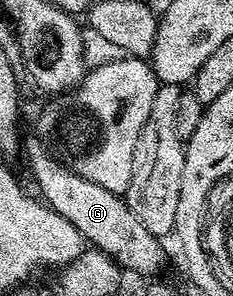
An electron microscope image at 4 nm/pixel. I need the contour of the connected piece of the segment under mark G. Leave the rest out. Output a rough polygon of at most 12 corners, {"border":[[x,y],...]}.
{"border":[[24,144],[37,195],[122,270],[153,277],[163,241],[125,199]]}

